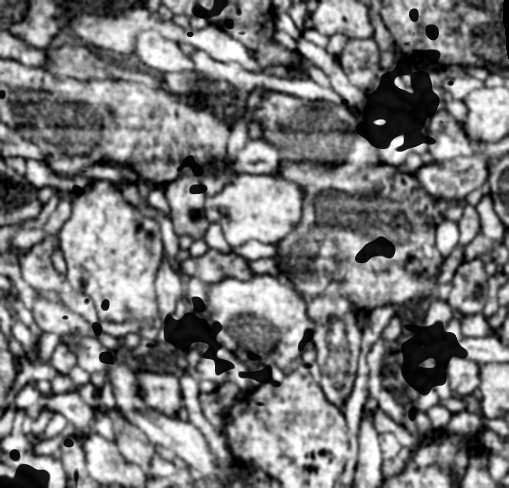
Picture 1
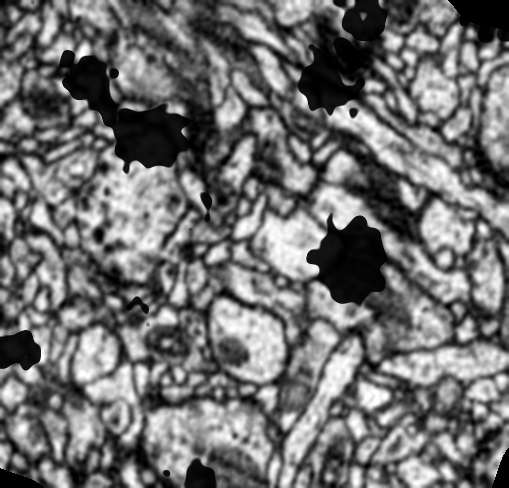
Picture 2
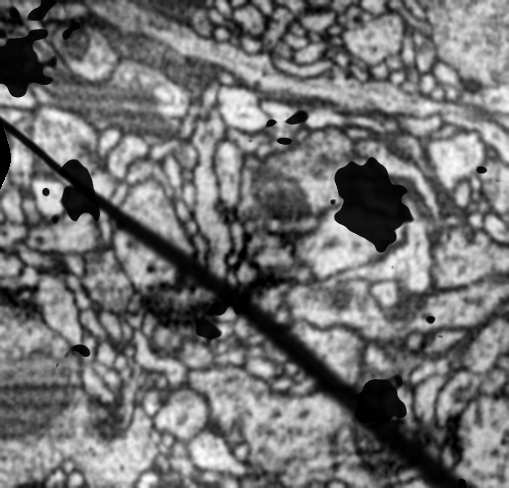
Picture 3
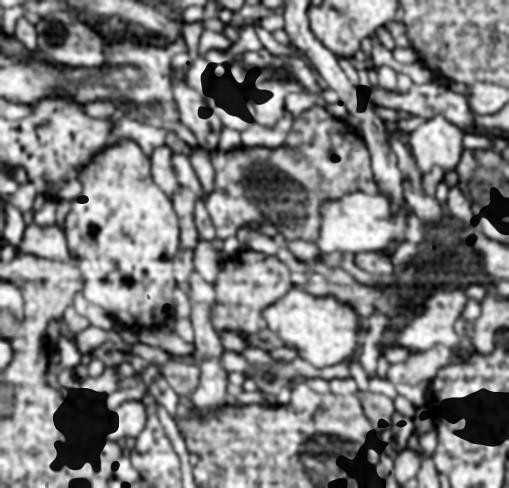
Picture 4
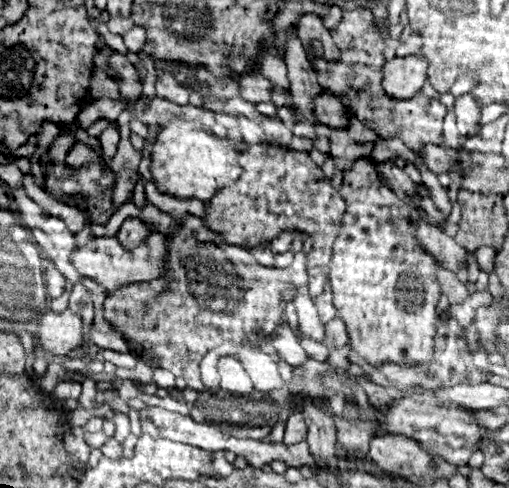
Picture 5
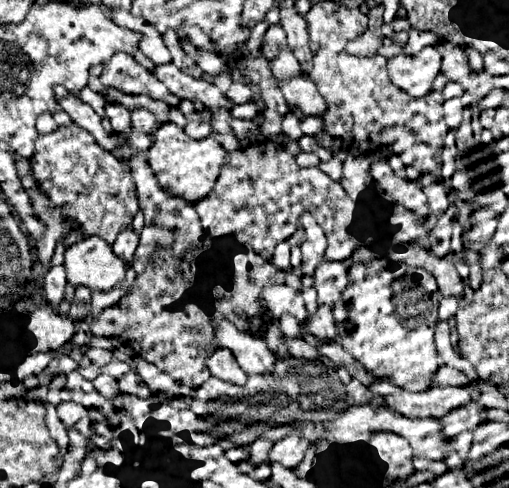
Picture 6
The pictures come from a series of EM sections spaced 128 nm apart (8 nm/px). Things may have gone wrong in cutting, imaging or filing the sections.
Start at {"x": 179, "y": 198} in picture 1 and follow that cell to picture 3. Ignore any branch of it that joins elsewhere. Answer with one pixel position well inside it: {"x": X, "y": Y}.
{"x": 229, "y": 158}

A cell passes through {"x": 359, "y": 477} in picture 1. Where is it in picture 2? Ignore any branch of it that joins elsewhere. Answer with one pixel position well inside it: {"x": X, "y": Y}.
{"x": 345, "y": 363}

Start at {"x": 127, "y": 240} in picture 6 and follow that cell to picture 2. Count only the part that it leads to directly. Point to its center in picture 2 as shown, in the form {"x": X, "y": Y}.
{"x": 304, "y": 371}

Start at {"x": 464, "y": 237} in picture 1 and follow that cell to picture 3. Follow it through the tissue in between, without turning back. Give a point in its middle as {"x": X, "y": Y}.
{"x": 495, "y": 226}

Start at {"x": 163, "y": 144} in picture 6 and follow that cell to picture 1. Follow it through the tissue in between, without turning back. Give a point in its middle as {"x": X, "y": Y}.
{"x": 267, "y": 321}

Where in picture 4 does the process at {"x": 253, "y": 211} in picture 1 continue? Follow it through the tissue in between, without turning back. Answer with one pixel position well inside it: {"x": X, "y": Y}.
{"x": 357, "y": 223}

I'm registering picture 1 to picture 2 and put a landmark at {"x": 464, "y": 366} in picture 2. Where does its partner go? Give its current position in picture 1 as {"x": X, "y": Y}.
{"x": 480, "y": 248}

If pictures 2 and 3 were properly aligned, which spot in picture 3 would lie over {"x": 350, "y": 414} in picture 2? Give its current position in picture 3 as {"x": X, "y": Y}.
{"x": 434, "y": 376}

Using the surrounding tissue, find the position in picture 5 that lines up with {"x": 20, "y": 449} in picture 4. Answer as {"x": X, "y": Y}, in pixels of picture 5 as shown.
{"x": 503, "y": 56}

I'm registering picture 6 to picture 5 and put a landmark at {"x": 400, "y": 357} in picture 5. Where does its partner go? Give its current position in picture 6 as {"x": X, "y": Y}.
{"x": 399, "y": 358}

